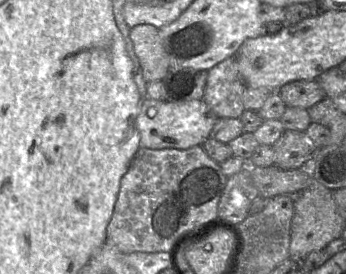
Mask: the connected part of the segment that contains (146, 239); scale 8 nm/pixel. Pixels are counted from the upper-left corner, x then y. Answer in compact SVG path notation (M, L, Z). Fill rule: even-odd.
M202 145L188 149L140 147L121 179L117 201L107 226L106 242L115 245L121 253L170 251L178 240L218 216L218 205L227 178L219 163L209 157Z

